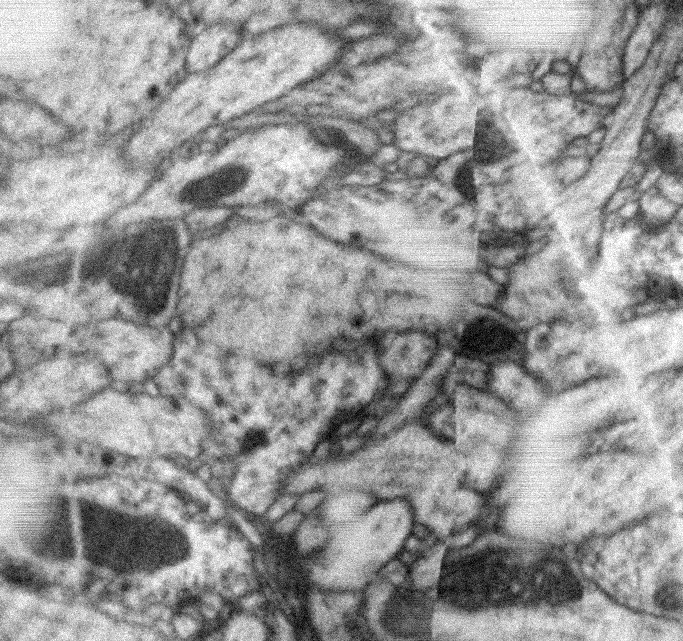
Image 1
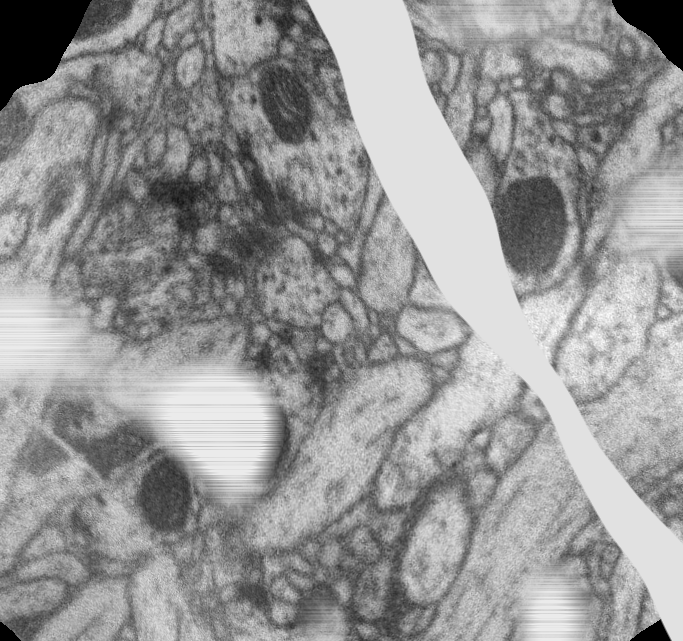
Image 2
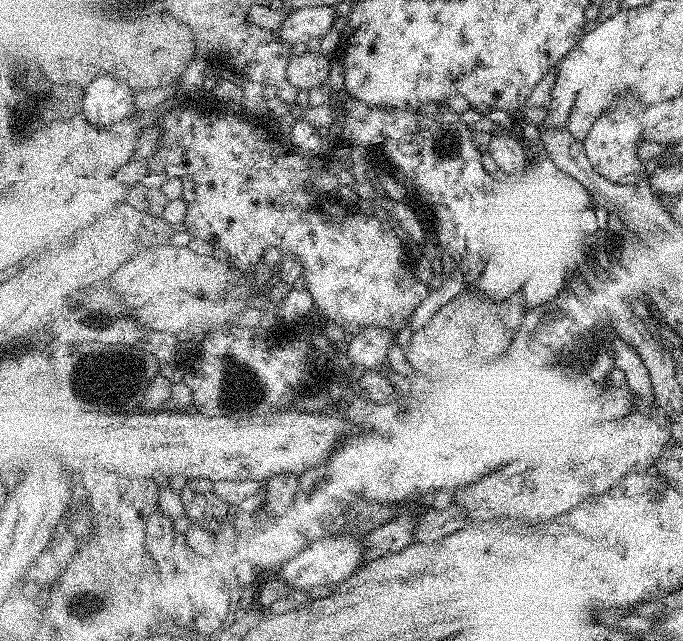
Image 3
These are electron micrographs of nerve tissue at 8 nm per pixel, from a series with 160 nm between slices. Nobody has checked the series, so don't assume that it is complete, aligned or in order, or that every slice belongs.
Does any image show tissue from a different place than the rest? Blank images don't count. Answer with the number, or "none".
none

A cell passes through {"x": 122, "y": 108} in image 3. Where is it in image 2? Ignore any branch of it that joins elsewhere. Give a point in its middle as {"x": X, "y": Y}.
{"x": 5, "y": 236}

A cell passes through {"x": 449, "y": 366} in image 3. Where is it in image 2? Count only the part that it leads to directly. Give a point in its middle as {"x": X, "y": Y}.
{"x": 385, "y": 266}

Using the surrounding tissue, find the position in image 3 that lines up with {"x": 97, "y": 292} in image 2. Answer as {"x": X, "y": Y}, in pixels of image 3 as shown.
{"x": 194, "y": 180}

